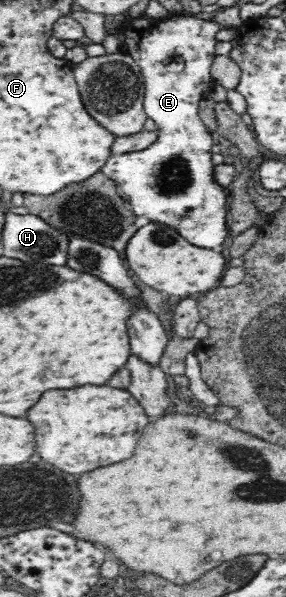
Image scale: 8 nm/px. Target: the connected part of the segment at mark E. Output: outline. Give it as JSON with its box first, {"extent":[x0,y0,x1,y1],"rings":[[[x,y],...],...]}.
{"extent":[101,16,231,247],"rings":[[[145,16],[128,18],[123,28],[116,29],[129,35],[125,52],[139,65],[145,85],[143,108],[156,122],[159,136],[156,143],[140,151],[113,154],[101,172],[117,184],[134,214],[171,227],[198,247],[222,246],[230,230],[227,215],[231,204],[224,191],[228,187],[216,180],[212,162],[215,139],[198,116],[198,103],[209,97],[216,81],[211,67],[217,56],[215,35],[222,28],[216,22],[194,16],[161,20]]]}

